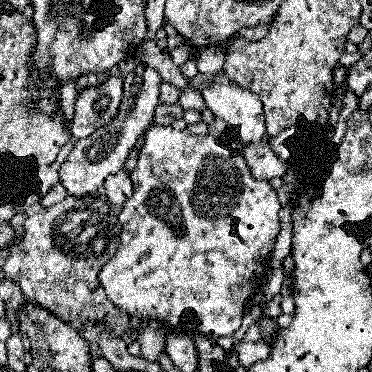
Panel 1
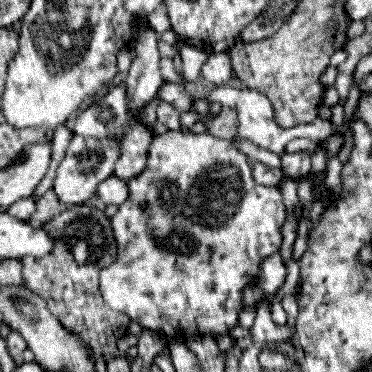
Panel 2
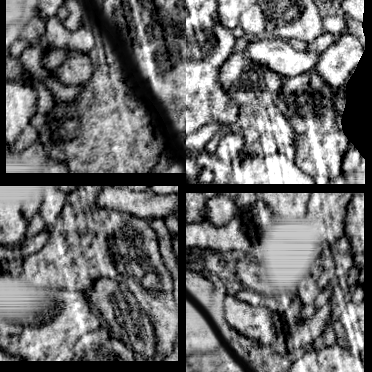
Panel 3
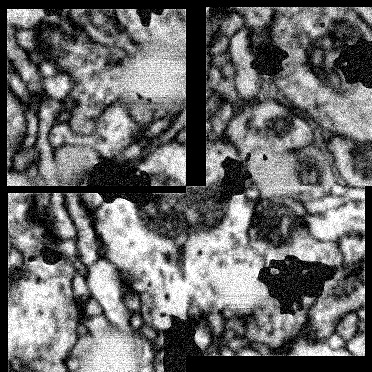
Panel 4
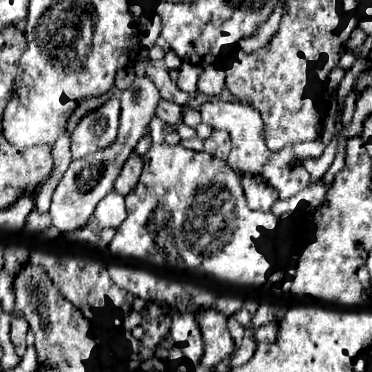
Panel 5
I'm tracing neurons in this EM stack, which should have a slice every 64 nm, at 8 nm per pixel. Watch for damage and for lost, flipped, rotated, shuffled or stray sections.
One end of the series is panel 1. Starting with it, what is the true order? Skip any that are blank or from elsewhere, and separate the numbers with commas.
1, 5, 2, 4, 3

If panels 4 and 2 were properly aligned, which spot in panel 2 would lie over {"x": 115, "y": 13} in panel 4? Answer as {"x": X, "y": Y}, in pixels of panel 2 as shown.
{"x": 263, "y": 5}

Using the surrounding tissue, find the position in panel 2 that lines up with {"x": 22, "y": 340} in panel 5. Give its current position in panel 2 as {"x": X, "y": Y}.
{"x": 19, "y": 353}

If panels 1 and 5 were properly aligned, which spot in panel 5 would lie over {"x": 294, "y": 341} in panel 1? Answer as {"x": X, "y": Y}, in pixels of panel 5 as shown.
{"x": 298, "y": 319}

